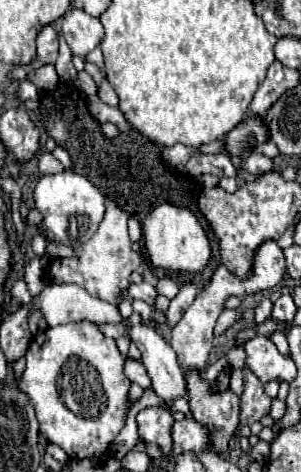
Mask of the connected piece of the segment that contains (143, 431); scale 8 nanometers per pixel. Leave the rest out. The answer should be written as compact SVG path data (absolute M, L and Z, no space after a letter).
M149 407L137 415L137 425L139 425L139 437L147 443L155 443L165 455L171 453L173 449L173 439L171 439L171 413L163 407Z

